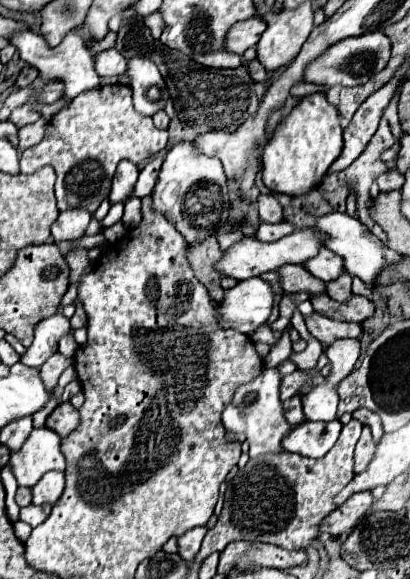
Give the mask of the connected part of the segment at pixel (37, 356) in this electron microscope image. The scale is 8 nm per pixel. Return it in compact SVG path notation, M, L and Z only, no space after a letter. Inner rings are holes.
M57 312L47 320L41 320L35 328L35 340L21 356L21 362L39 368L49 356L57 352L57 342L71 330L73 328L69 324L69 318L65 318L61 312Z

